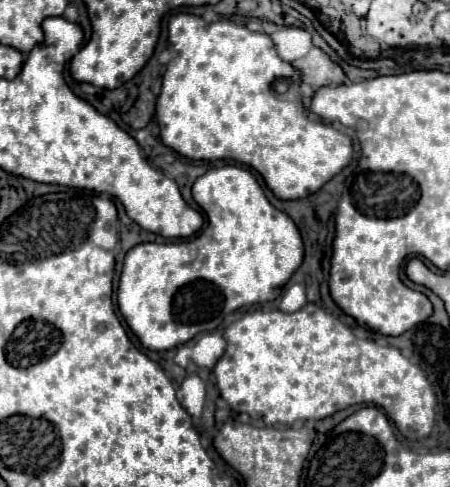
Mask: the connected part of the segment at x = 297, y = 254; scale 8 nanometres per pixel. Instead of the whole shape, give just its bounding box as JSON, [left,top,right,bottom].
[118,165,304,351]

